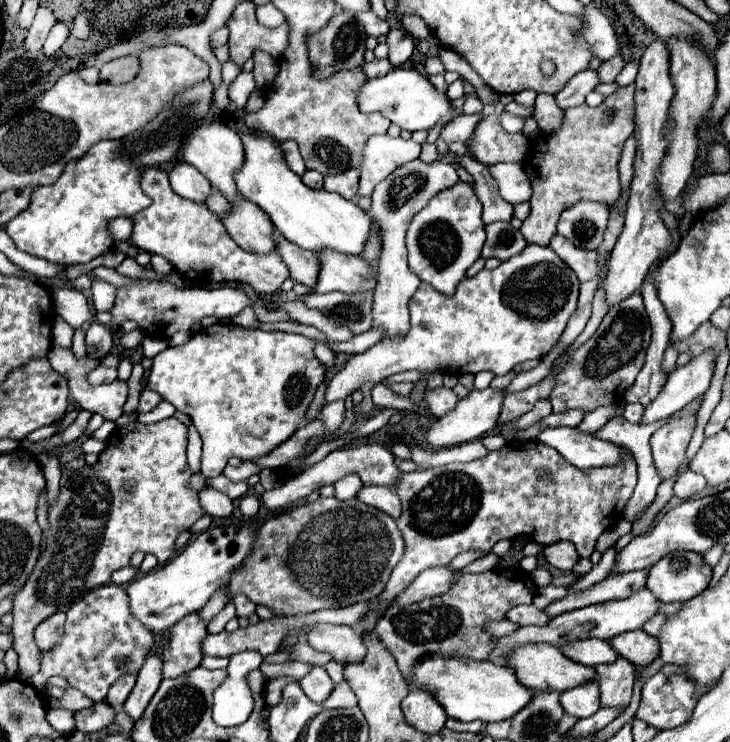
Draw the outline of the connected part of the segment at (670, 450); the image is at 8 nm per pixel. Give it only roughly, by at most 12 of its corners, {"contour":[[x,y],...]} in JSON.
{"contour":[[696,414],[672,418],[650,446],[662,480],[678,472]]}

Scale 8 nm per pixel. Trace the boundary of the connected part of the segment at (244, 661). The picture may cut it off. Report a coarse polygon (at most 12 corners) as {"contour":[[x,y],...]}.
{"contour":[[258,652],[230,656],[228,678],[214,690],[218,726],[238,726],[254,698],[246,676]]}

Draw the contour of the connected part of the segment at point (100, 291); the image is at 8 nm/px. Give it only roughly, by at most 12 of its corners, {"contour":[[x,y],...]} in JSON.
{"contour":[[92,274],[92,298],[96,312],[110,312],[116,288]]}

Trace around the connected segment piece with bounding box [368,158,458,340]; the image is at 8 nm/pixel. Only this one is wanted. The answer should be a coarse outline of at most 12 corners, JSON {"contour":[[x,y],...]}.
{"contour":[[446,160],[396,168],[372,192],[382,238],[372,328],[410,330],[420,286],[406,258],[410,220],[454,186]]}

